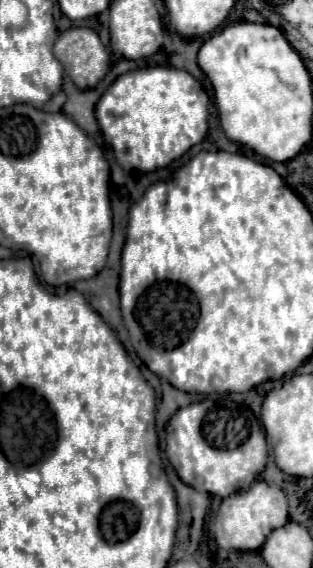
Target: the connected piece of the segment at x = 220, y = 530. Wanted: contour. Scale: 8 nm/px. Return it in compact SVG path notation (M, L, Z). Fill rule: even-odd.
M254 481L248 489L226 497L220 505L216 517L216 541L224 549L254 551L260 549L272 529L288 523L288 499L278 485L268 485L264 481Z

